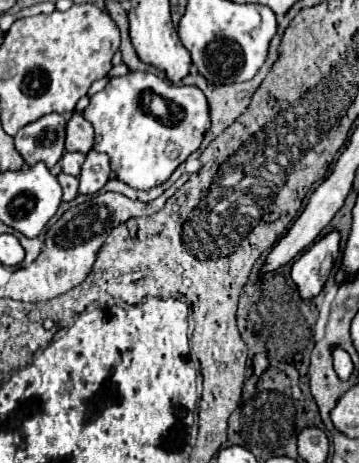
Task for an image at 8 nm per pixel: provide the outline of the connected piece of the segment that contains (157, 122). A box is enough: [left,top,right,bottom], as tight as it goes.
[83,71,211,191]

